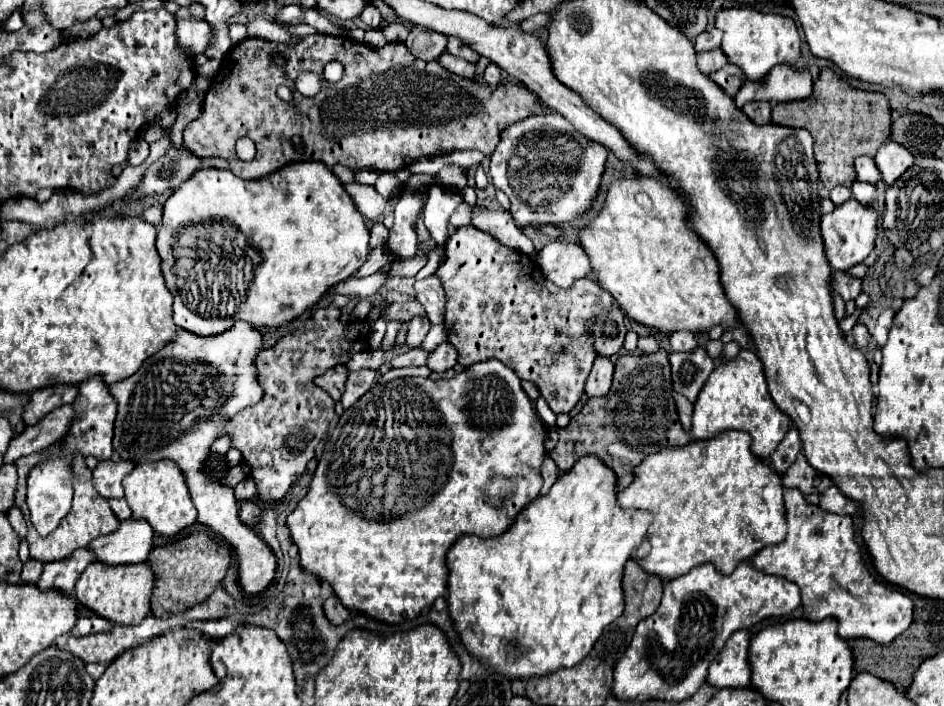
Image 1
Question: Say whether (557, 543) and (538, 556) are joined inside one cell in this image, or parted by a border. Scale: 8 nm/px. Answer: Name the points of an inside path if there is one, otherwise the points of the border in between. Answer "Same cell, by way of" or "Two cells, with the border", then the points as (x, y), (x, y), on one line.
Same cell, by way of (547, 549)

